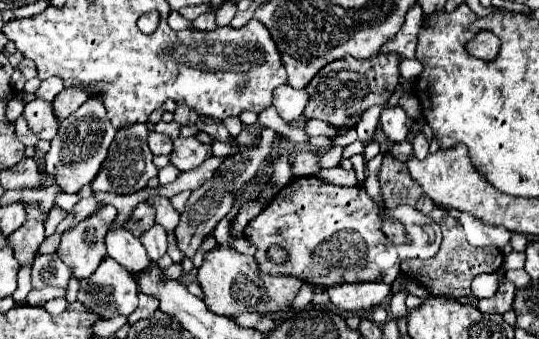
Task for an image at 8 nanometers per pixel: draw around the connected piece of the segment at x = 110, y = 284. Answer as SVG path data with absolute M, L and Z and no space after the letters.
M104 258L96 272L80 282L78 302L102 320L132 314L138 306L138 286L130 272L112 258Z

